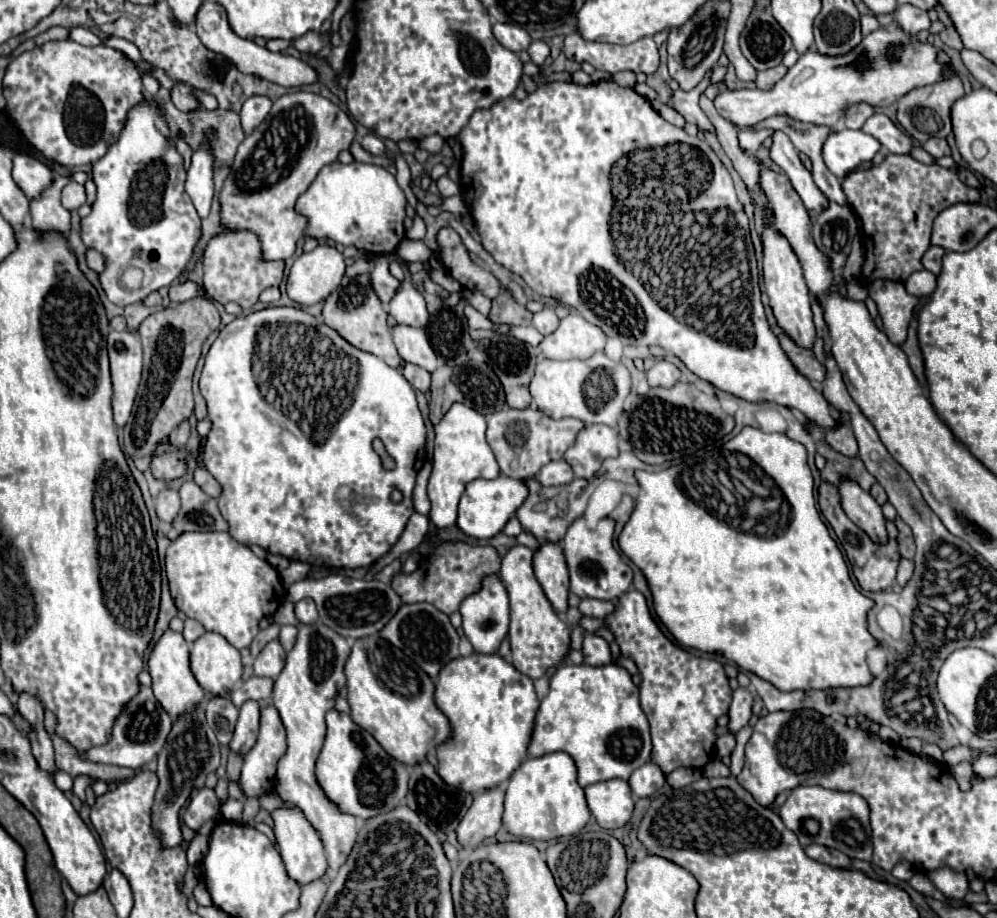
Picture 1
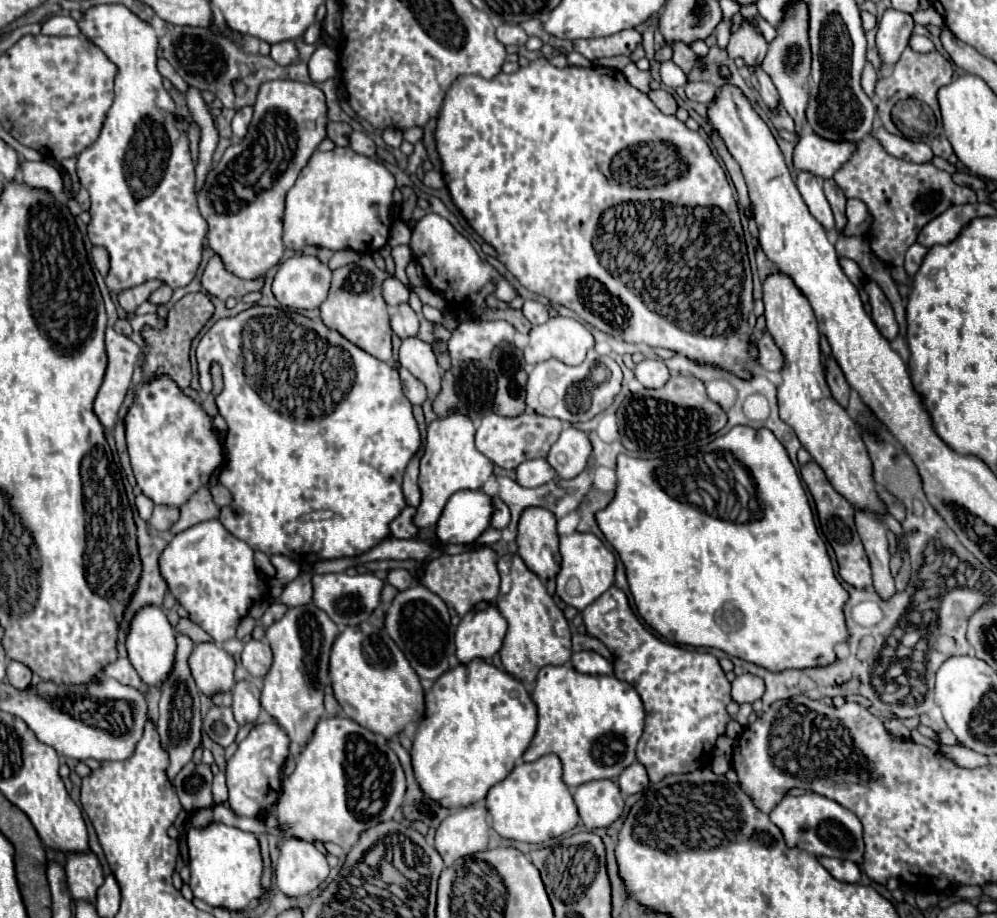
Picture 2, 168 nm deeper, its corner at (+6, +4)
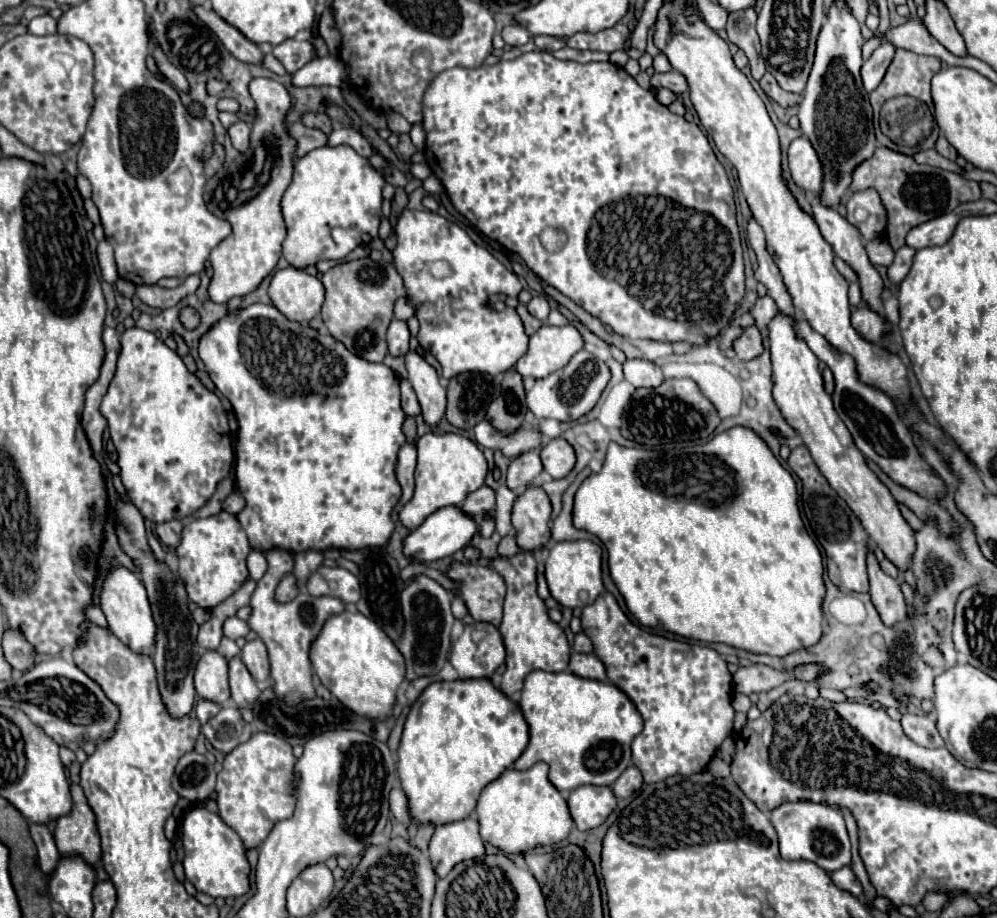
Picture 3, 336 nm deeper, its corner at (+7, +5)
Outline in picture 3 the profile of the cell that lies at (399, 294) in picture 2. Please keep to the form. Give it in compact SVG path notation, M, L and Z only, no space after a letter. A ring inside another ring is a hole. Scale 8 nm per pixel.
M399 298L395 302L395 318L409 320L413 314L415 314L415 308L413 308L413 304L407 298Z

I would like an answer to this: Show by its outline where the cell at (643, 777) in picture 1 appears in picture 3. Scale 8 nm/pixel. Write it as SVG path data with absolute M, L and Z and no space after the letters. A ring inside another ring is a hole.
M629 766L613 784L613 792L617 798L629 798L643 786L643 776L637 766Z

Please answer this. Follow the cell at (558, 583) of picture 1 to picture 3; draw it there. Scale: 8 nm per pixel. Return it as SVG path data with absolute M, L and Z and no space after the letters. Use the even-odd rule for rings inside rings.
M527 486L513 506L517 546L523 552L537 552L551 540L551 502L541 488Z

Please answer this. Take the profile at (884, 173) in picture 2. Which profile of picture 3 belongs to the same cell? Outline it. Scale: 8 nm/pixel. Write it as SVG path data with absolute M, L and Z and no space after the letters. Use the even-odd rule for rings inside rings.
M885 146L877 148L871 158L861 162L853 170L851 178L853 180L851 180L849 192L859 192L867 188L873 188L879 192L879 198L887 210L885 236L893 250L899 250L901 246L905 246L905 236L911 228L927 220L933 220L939 214L953 212L963 202L981 198L981 190L977 182L965 180L963 176L949 170L941 170L933 166L919 166L911 156L895 152Z

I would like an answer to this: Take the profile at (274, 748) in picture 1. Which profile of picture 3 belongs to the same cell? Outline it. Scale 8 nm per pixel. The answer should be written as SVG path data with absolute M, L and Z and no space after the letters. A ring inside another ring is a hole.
M255 732L247 742L239 744L225 756L215 786L219 794L219 816L241 836L245 848L261 846L271 826L293 814L295 800L289 792L289 780L293 780L295 762L291 744L269 732Z

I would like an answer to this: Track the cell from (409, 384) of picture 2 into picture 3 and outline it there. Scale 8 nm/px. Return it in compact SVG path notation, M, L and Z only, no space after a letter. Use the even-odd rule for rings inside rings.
M401 380L401 404L403 404L405 414L409 414L409 416L417 416L421 412L421 406L417 402L417 394L415 394L409 380Z

